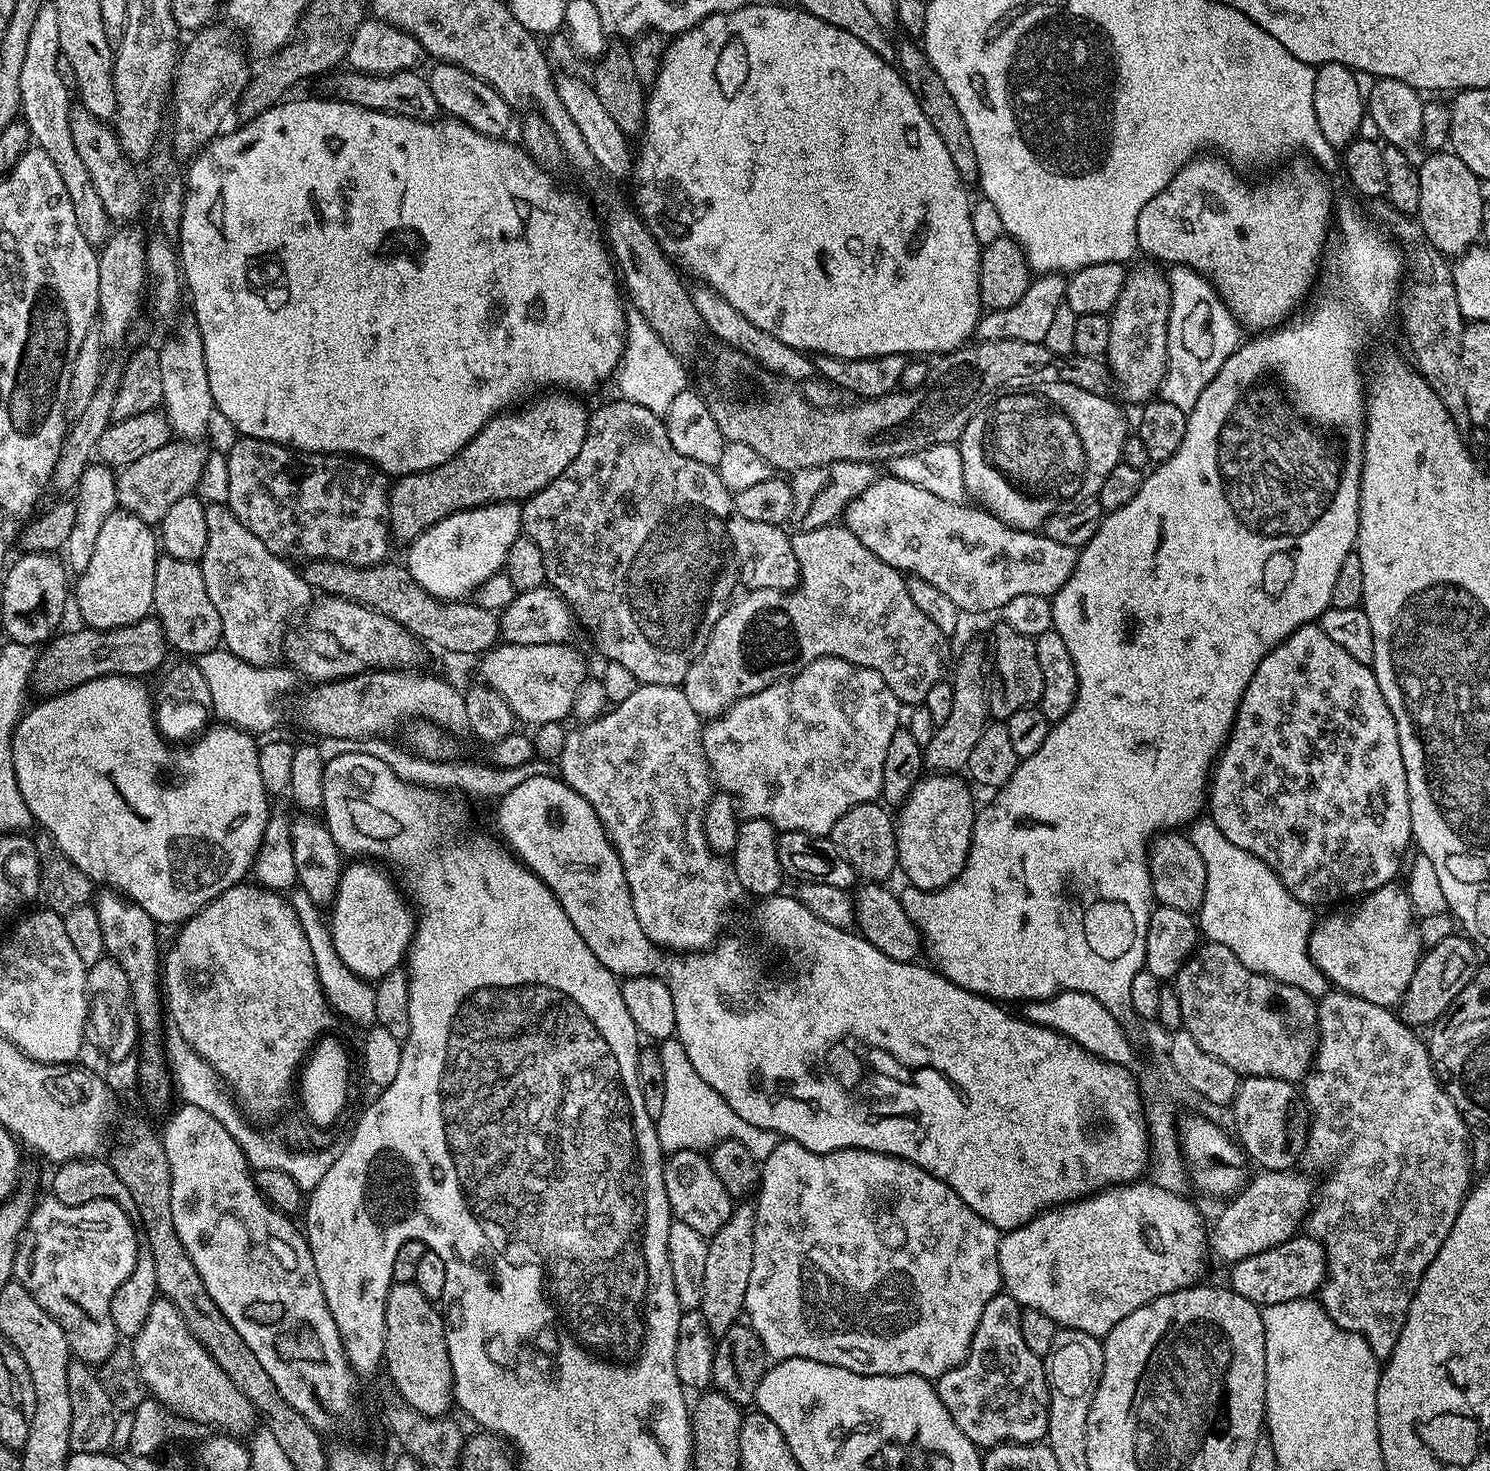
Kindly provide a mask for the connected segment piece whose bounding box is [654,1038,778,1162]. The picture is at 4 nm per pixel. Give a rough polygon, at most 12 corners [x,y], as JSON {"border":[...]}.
{"border":[[659,1045],[666,1077],[654,1121],[665,1153],[742,1142],[763,1161],[775,1132],[750,1126],[694,1070]]}

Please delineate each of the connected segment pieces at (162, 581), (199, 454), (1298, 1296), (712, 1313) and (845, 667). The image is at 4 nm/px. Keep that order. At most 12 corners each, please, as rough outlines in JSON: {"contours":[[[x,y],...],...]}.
{"contours":[[[157,555],[152,612],[169,649],[221,647],[200,564]],[[176,438],[119,469],[117,505],[159,525],[209,451]],[[1297,1234],[1231,1265],[1232,1291],[1258,1306],[1315,1297],[1328,1263]],[[740,1202],[708,1240],[698,1310],[716,1338],[741,1319],[756,1209]],[[823,656],[703,725],[747,818],[828,836],[881,799],[902,705]]]}

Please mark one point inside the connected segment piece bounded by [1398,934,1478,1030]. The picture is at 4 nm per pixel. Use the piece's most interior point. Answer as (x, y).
(1443, 971)

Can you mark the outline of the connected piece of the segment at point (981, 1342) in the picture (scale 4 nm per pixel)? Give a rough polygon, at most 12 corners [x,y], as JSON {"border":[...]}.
{"border":[[986,1302],[968,1357],[934,1387],[987,1450],[1047,1437],[1045,1361],[1019,1302]]}

